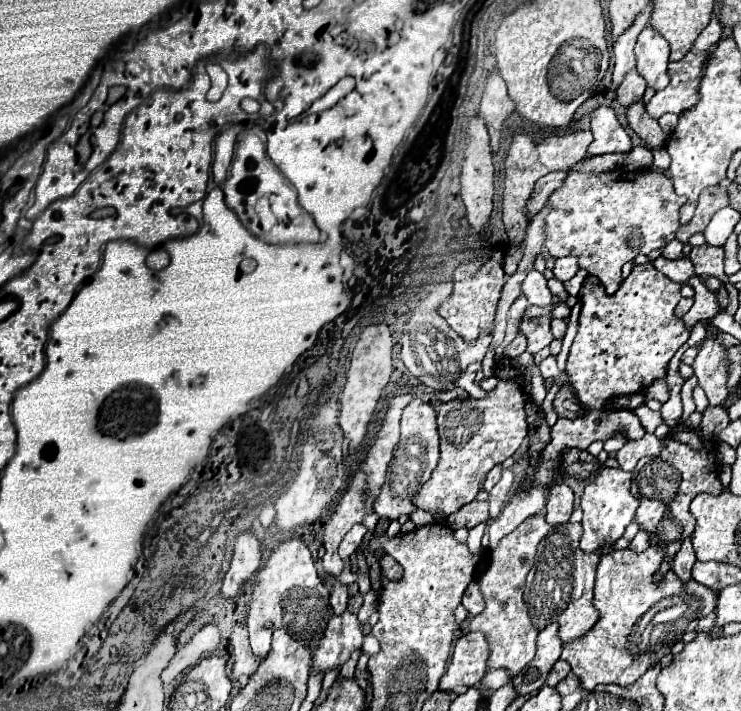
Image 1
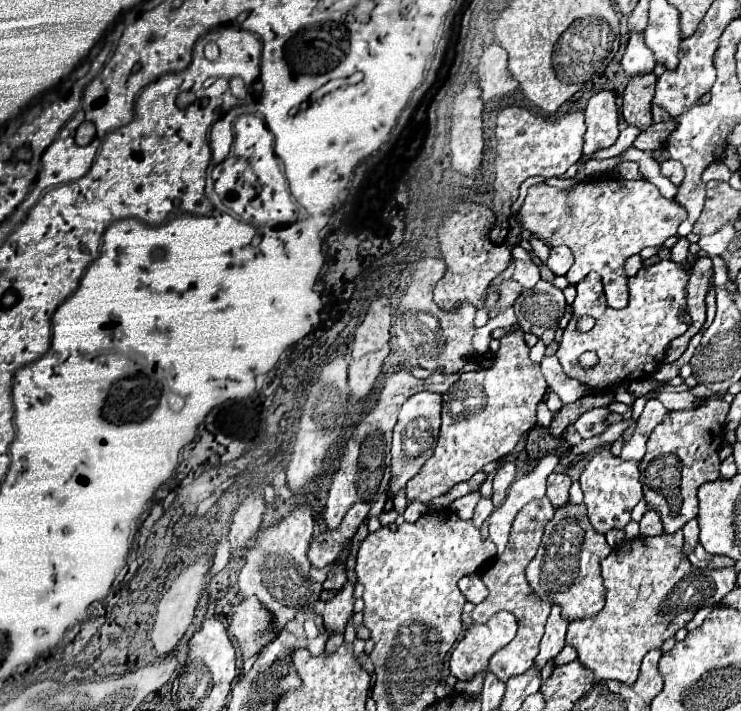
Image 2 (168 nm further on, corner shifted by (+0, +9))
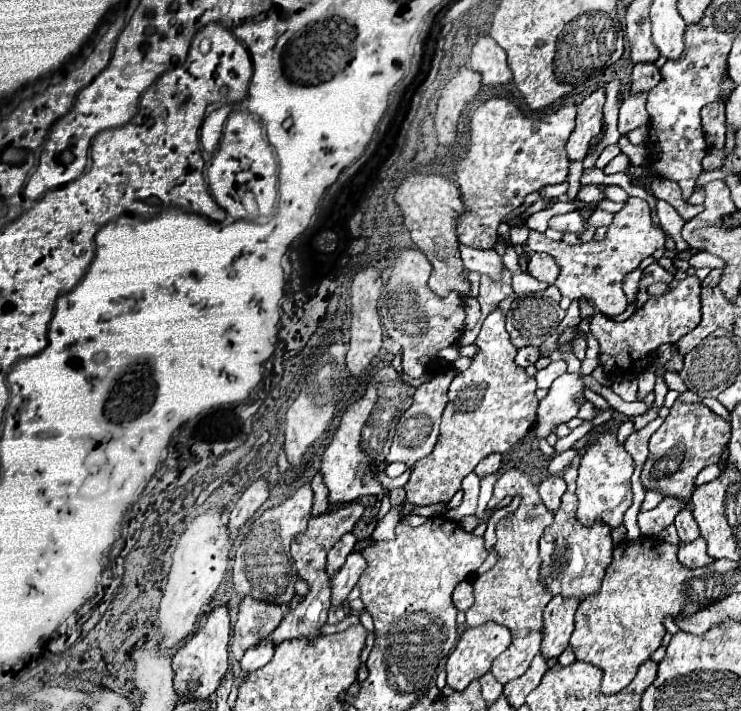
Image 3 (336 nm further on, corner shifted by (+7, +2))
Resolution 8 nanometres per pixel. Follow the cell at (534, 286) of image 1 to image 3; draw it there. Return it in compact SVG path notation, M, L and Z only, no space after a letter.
M459 244L459 252L461 252L461 260L467 270L475 270L479 274L499 278L499 272L503 270L503 260L493 248L481 250L481 248L471 248L471 246Z

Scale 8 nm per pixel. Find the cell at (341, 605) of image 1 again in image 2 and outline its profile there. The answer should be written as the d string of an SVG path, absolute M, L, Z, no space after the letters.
M332 571L328 575L328 579L324 581L324 589L330 589L330 591L338 591L342 585L346 583L346 573L344 571Z

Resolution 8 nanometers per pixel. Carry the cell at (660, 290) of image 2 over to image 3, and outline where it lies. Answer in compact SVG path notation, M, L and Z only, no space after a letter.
M687 276L685 280L671 282L671 292L663 296L651 296L647 304L637 310L629 320L615 322L603 316L591 302L581 300L581 316L591 318L589 330L599 340L601 346L601 366L611 376L629 376L637 378L651 366L651 354L661 344L673 344L685 334L689 334L701 322L701 282L695 276Z

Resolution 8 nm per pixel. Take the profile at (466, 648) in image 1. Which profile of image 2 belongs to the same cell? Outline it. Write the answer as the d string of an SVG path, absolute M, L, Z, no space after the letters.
M508 611L496 613L488 623L470 625L450 655L450 673L458 681L470 681L514 635L516 619Z

